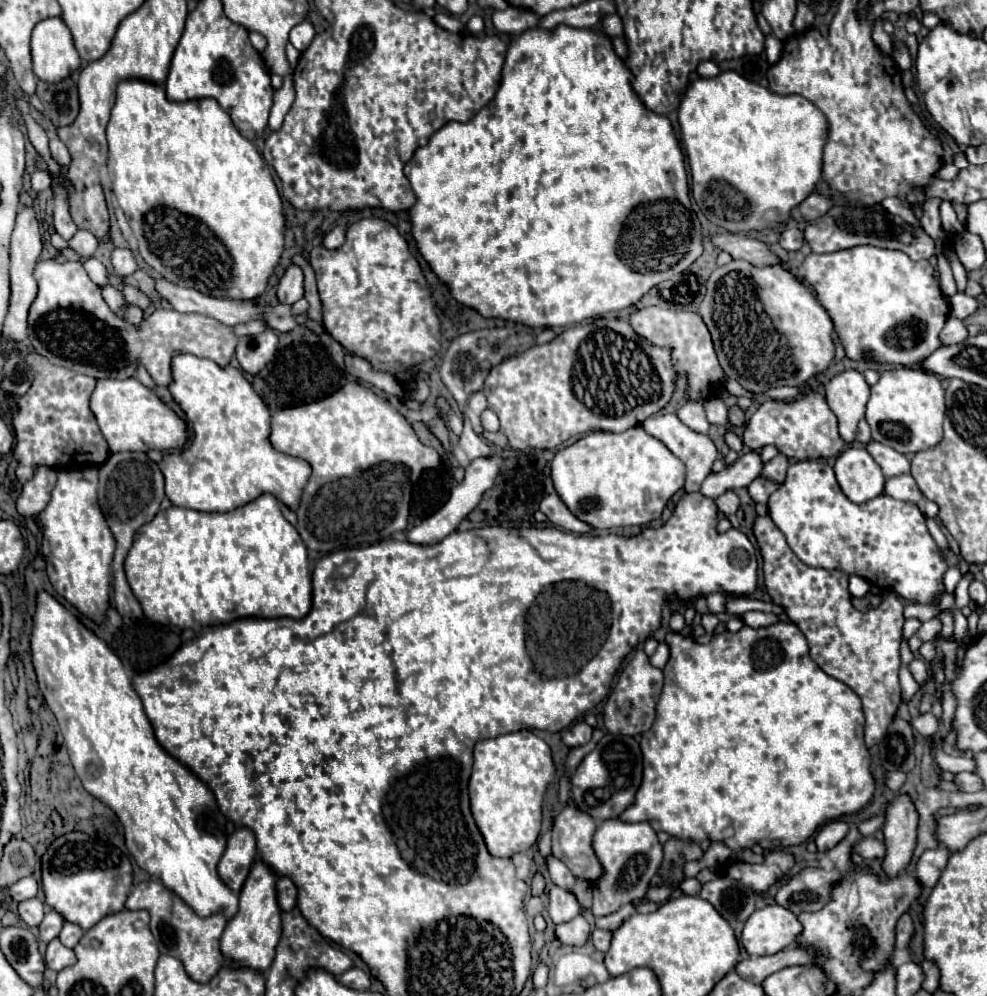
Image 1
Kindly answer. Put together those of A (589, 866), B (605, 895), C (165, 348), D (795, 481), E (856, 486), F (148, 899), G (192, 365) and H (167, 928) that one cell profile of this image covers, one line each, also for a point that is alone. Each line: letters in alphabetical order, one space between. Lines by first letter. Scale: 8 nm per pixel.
A
B
C
D
E
F H
G

